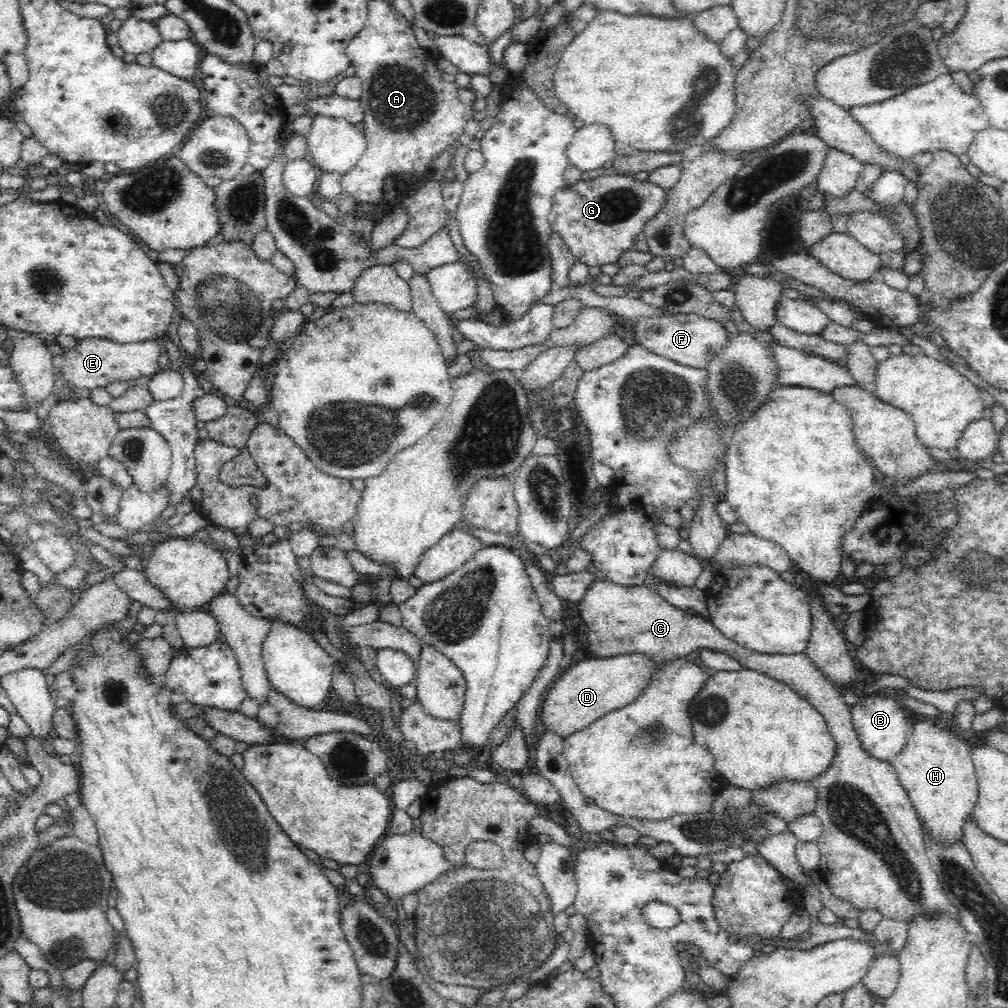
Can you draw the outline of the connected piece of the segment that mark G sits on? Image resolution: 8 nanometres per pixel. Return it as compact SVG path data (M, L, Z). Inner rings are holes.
M606 173L594 179L581 179L572 185L564 184L553 196L552 212L549 217L553 232L558 232L578 261L587 266L614 264L620 254L633 248L632 238L640 237L642 228L663 208L667 191L648 180Z

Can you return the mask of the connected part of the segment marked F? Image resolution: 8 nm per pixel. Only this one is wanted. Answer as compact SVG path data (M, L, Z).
M694 313L678 314L670 318L644 318L634 326L636 345L642 345L653 354L692 368L706 368L712 355L726 348L725 327L709 317L696 316Z

